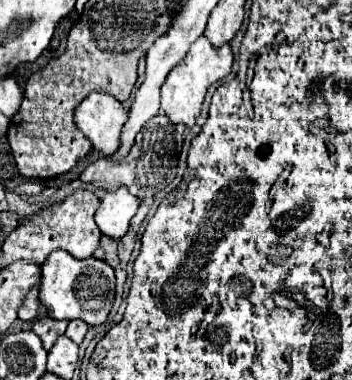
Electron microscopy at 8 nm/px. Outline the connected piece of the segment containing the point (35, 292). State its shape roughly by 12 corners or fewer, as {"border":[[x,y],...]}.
{"border":[[39,284],[23,300],[17,318],[35,320],[39,312]]}

